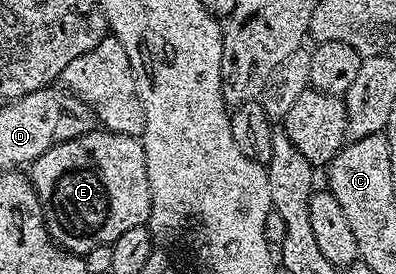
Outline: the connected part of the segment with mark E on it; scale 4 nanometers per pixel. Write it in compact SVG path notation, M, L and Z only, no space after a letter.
M93 129L84 135L74 137L70 141L62 141L58 145L46 149L46 153L42 153L42 157L38 157L33 161L30 165L30 178L32 180L32 188L36 191L40 208L44 214L44 228L48 230L48 236L52 238L52 242L57 247L69 251L71 255L83 257L90 253L90 249L109 246L114 241L118 241L118 237L122 237L122 233L126 233L129 229L145 226L150 217L152 202L150 201L150 181L146 177L146 153L144 152L143 142L132 135L114 133L107 129Z

